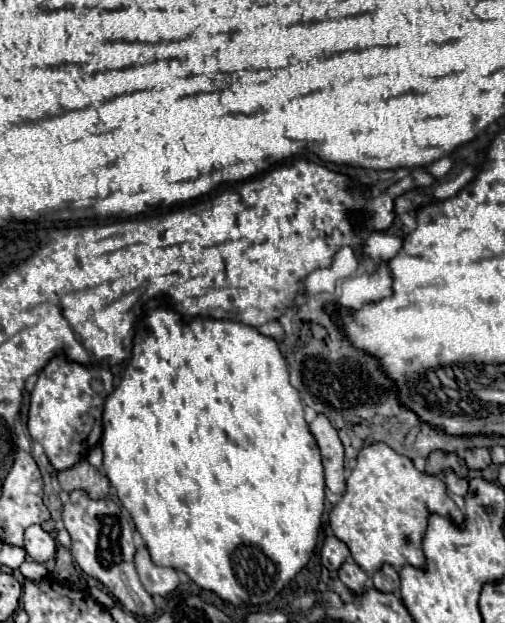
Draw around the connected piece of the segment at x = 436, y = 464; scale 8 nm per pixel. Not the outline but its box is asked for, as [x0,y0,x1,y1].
[426,449,468,477]

